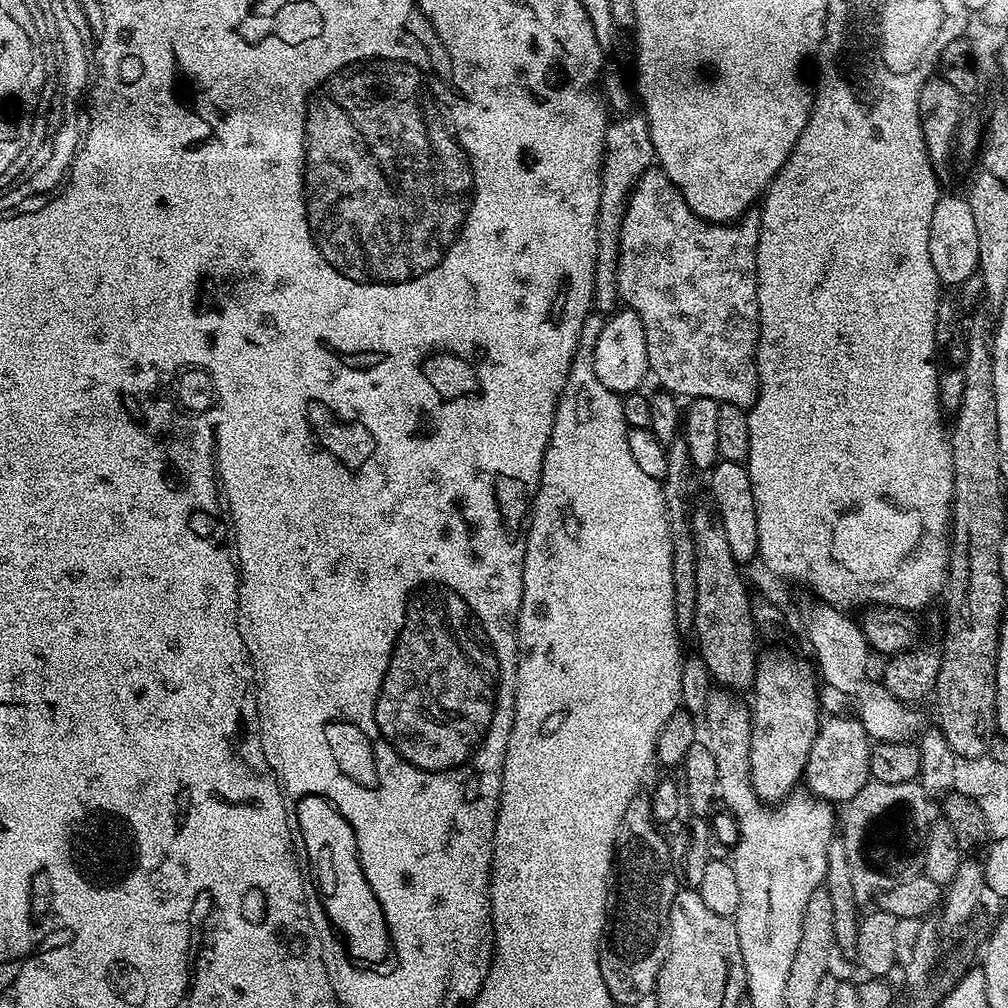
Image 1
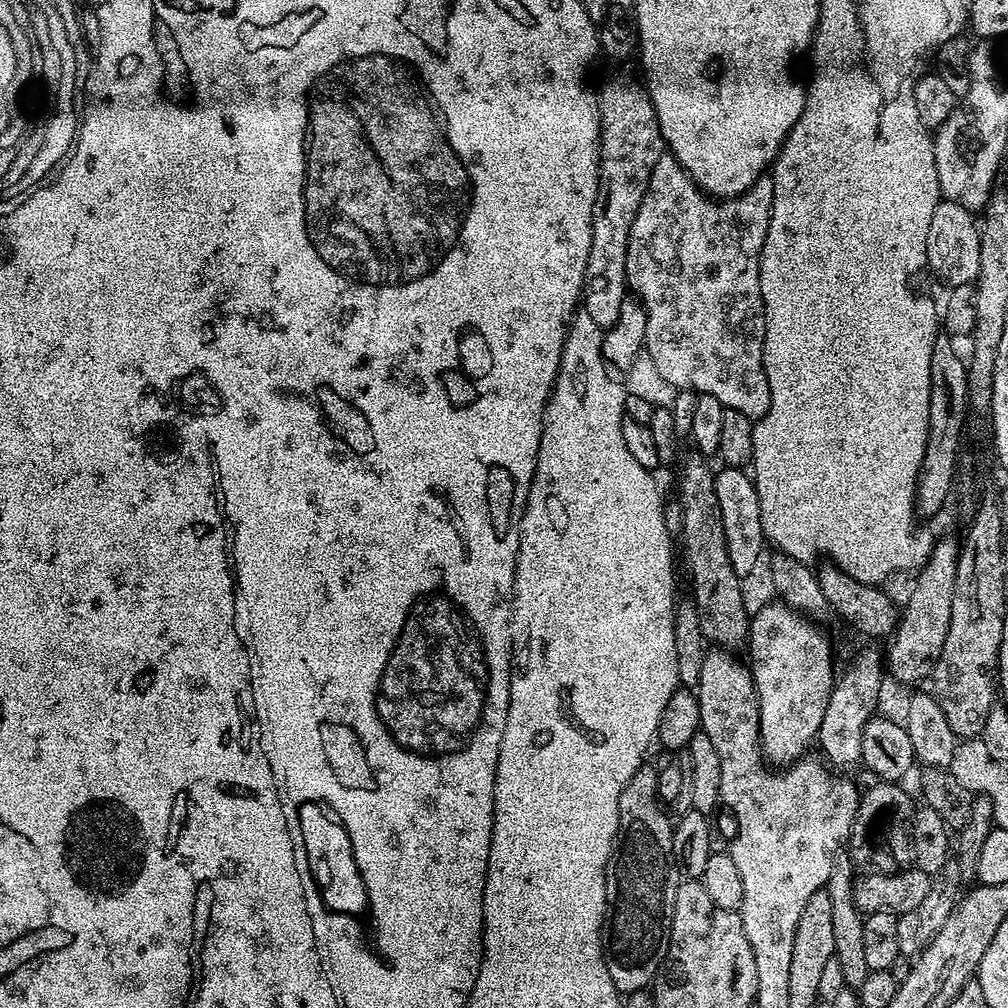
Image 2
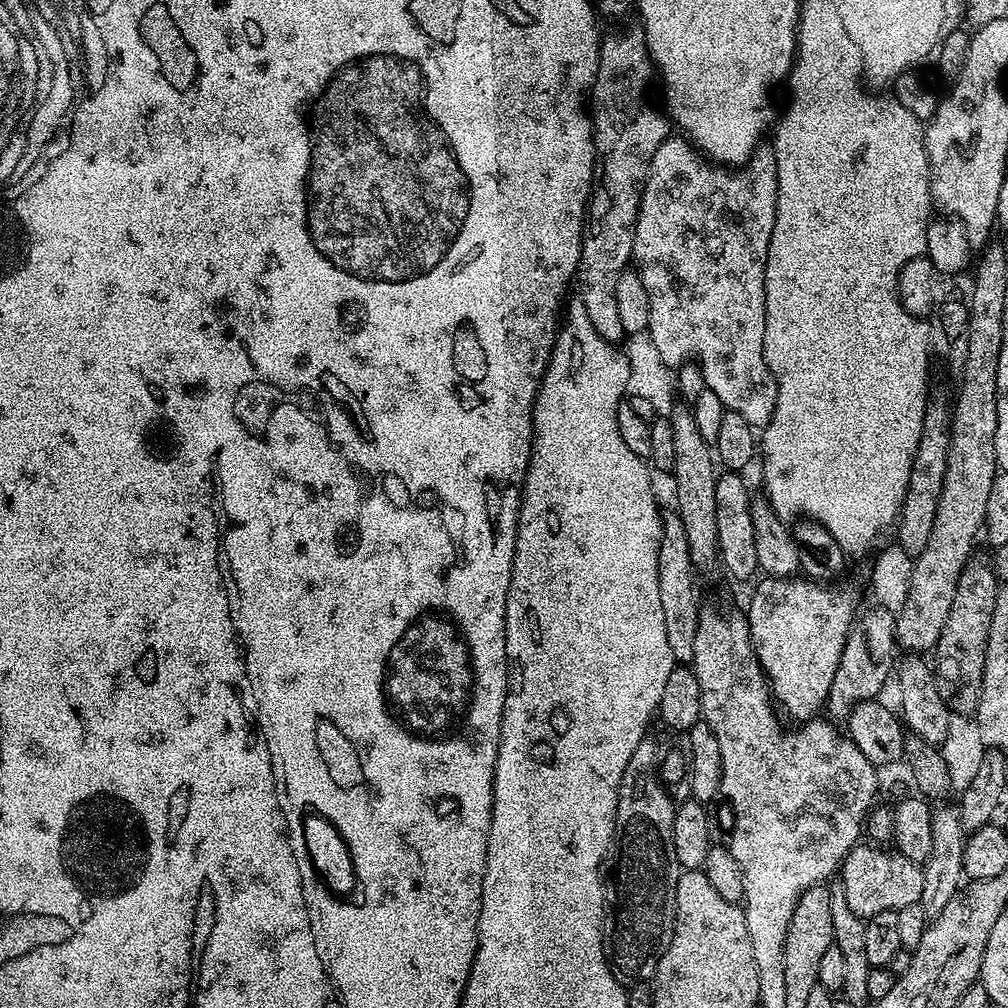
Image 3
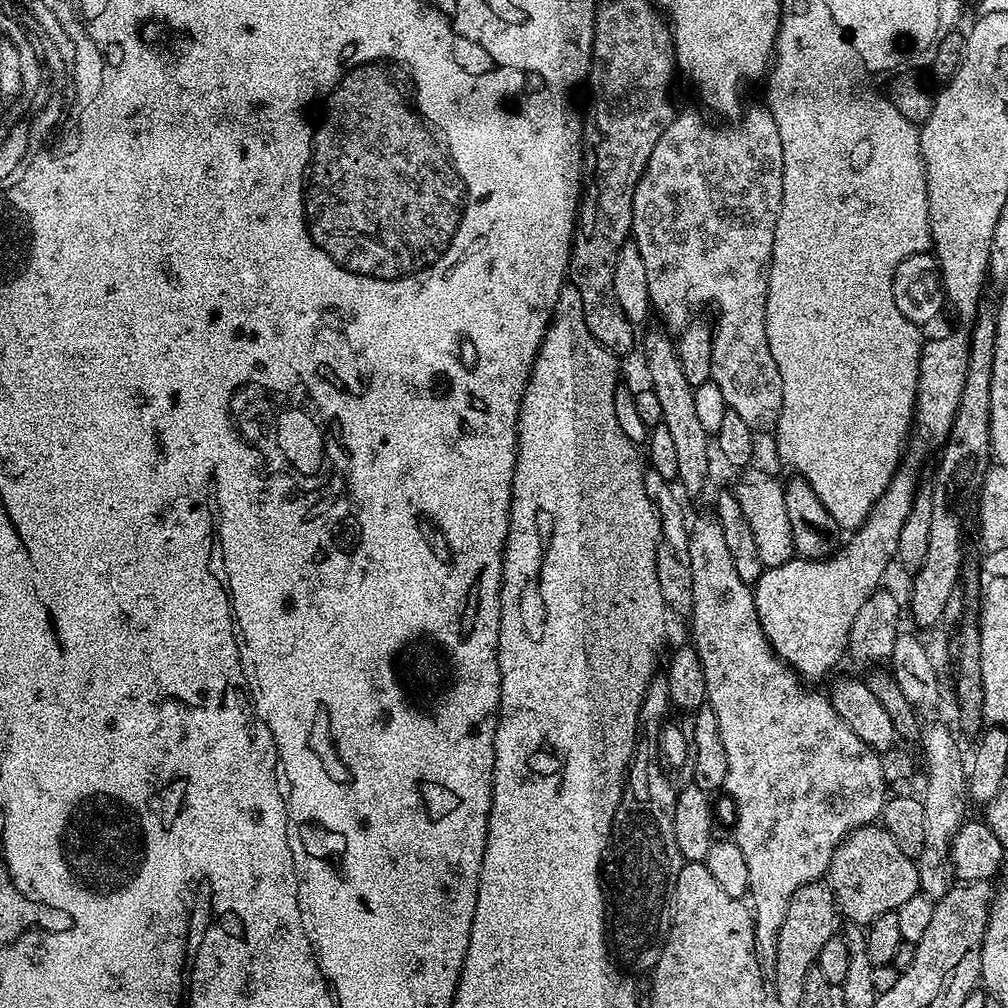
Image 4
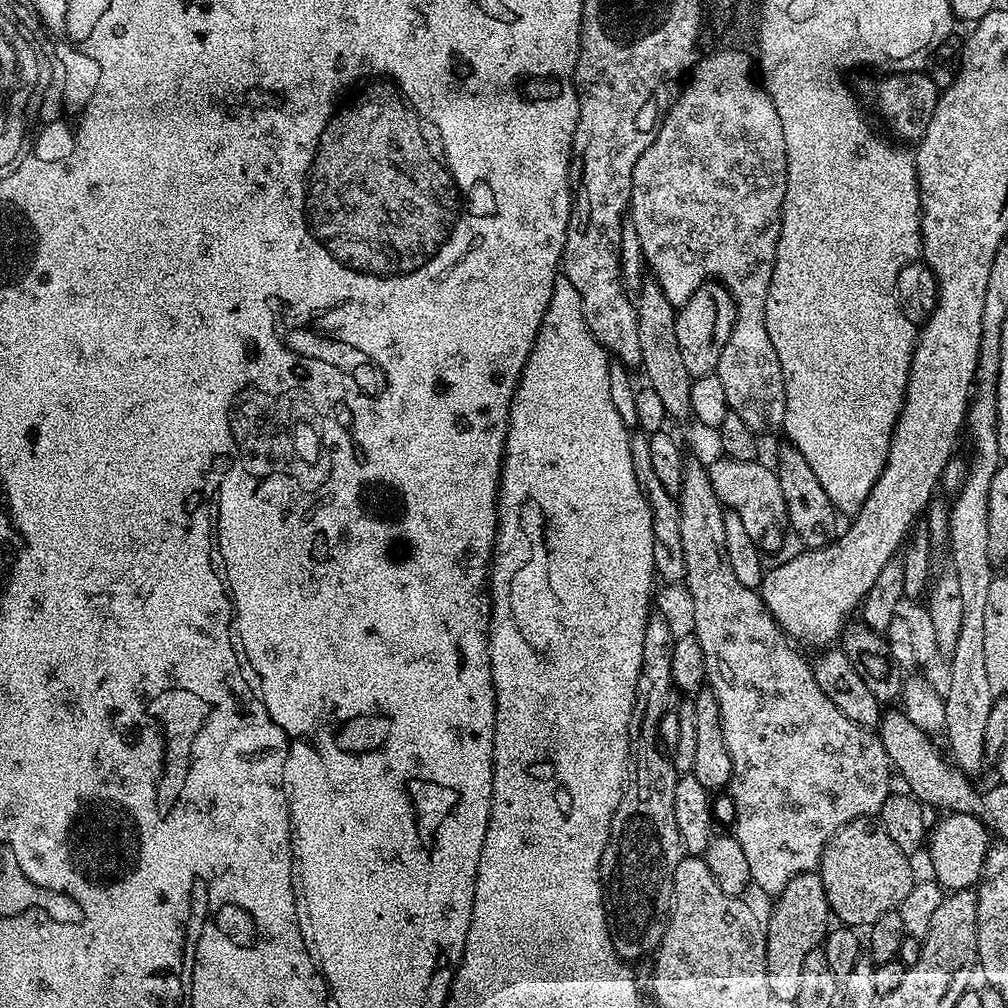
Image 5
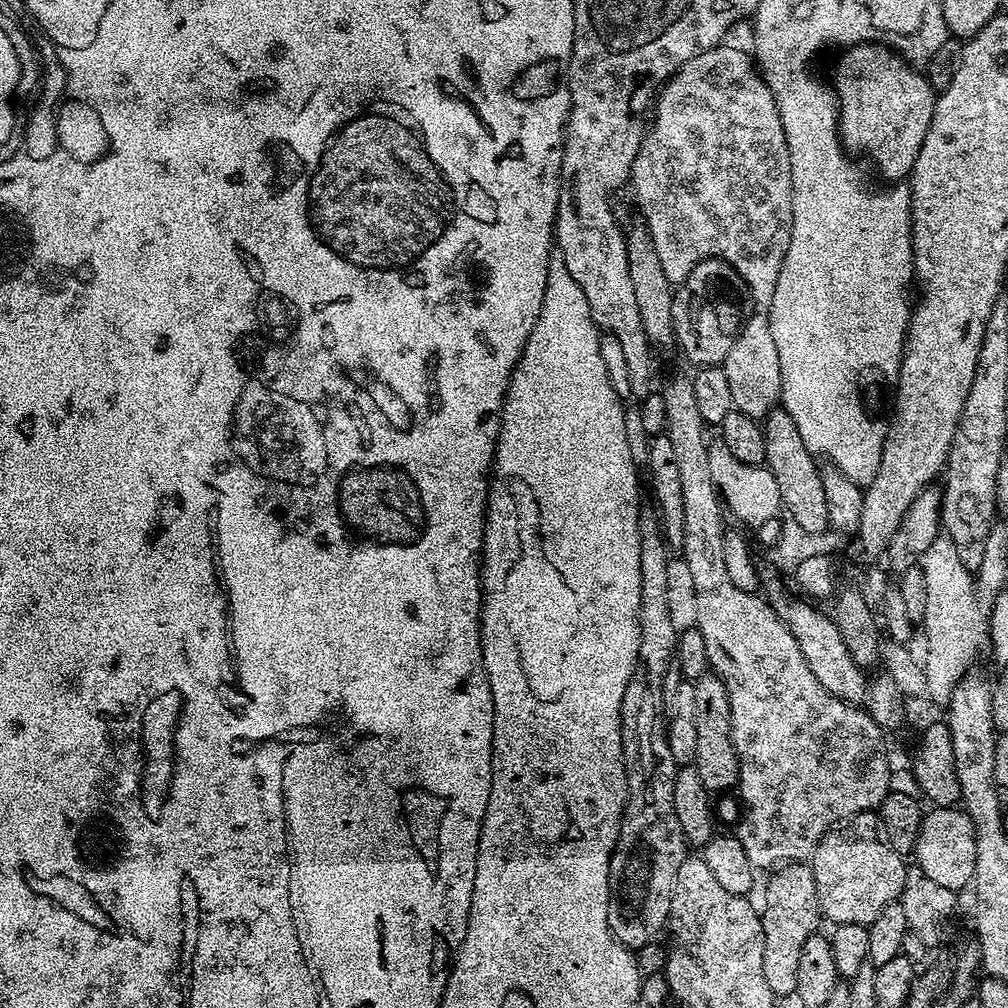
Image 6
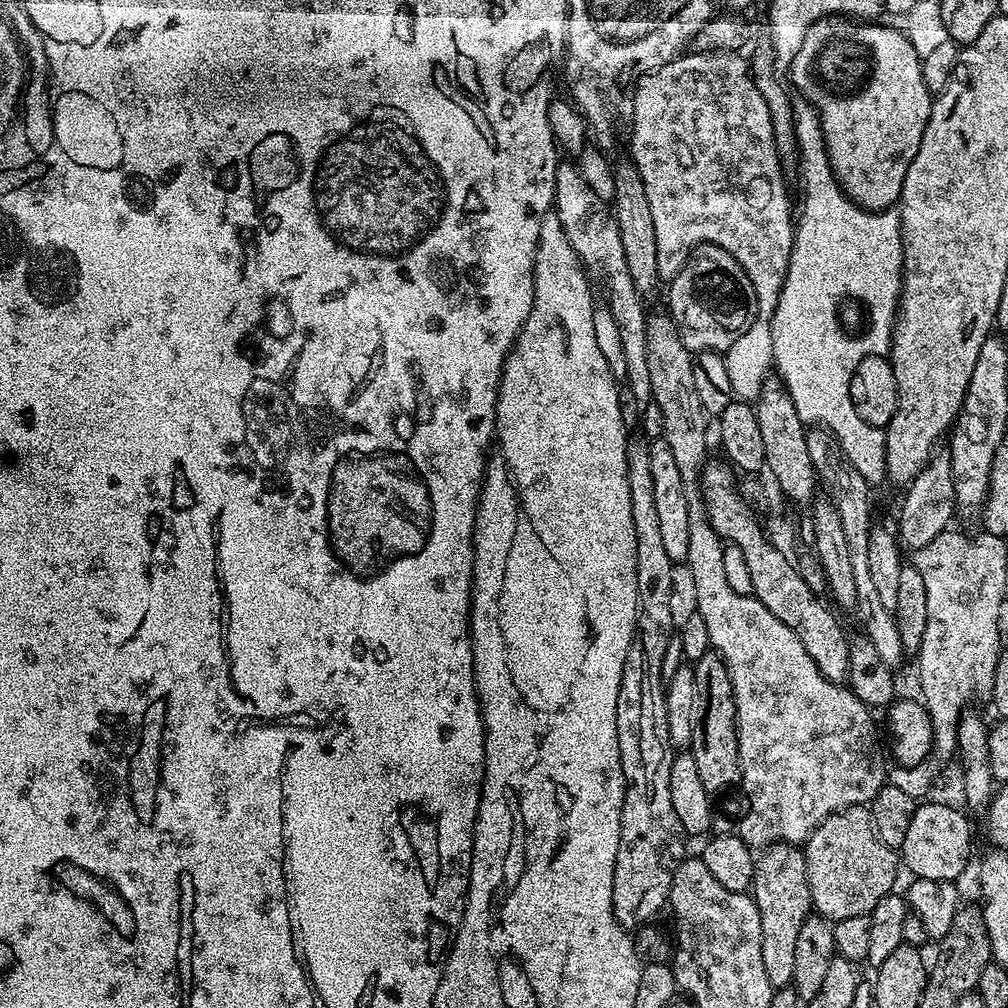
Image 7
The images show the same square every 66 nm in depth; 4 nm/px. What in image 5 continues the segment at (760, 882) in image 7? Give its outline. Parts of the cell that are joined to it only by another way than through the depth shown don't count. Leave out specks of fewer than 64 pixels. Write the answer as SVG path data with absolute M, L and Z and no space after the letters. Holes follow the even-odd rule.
M819 871L803 872L775 897L772 917L766 920L766 979L770 982L772 999L796 1001L801 993L801 969L806 954L821 947L830 931L830 913L826 902L826 890L822 886Z

